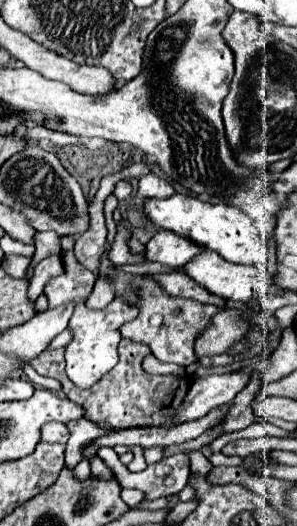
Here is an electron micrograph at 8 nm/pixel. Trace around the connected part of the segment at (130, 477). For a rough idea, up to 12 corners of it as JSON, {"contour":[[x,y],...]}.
{"contour":[[113,448],[97,456],[121,486],[139,488],[145,502],[177,494],[189,478],[185,454],[167,456],[143,472],[129,472]]}

